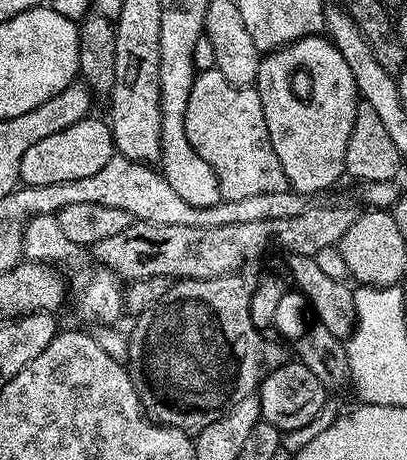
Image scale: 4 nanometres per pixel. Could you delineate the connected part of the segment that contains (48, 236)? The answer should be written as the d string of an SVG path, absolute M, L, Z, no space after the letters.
M39 213L35 217L28 218L27 224L23 228L22 254L31 261L41 261L43 264L50 265L59 264L62 268L67 267L73 273L71 289L73 297L75 293L76 311L87 320L96 321L96 326L114 326L119 323L117 321L125 317L124 282L111 269L93 262L89 257L87 259L85 253L86 250L82 246L66 238L56 214Z

